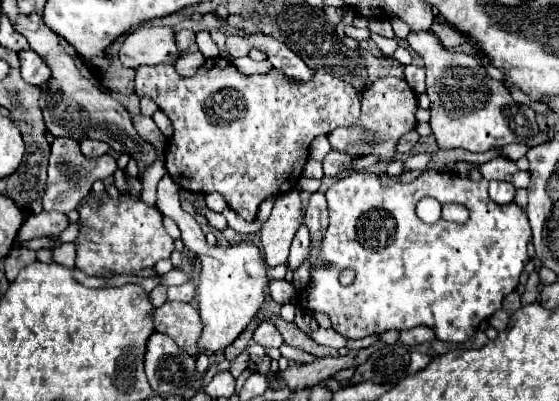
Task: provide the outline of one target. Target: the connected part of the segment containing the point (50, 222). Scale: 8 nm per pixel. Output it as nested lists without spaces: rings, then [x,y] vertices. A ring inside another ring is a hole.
[[[40,212],[30,214],[22,228],[18,230],[18,240],[32,240],[32,238],[56,238],[64,228],[68,226],[68,220],[60,212]]]

